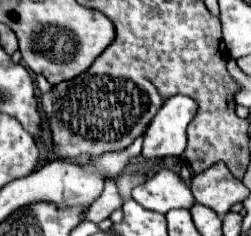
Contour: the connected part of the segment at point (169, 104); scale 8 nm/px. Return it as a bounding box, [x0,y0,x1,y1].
[144,96,198,158]

